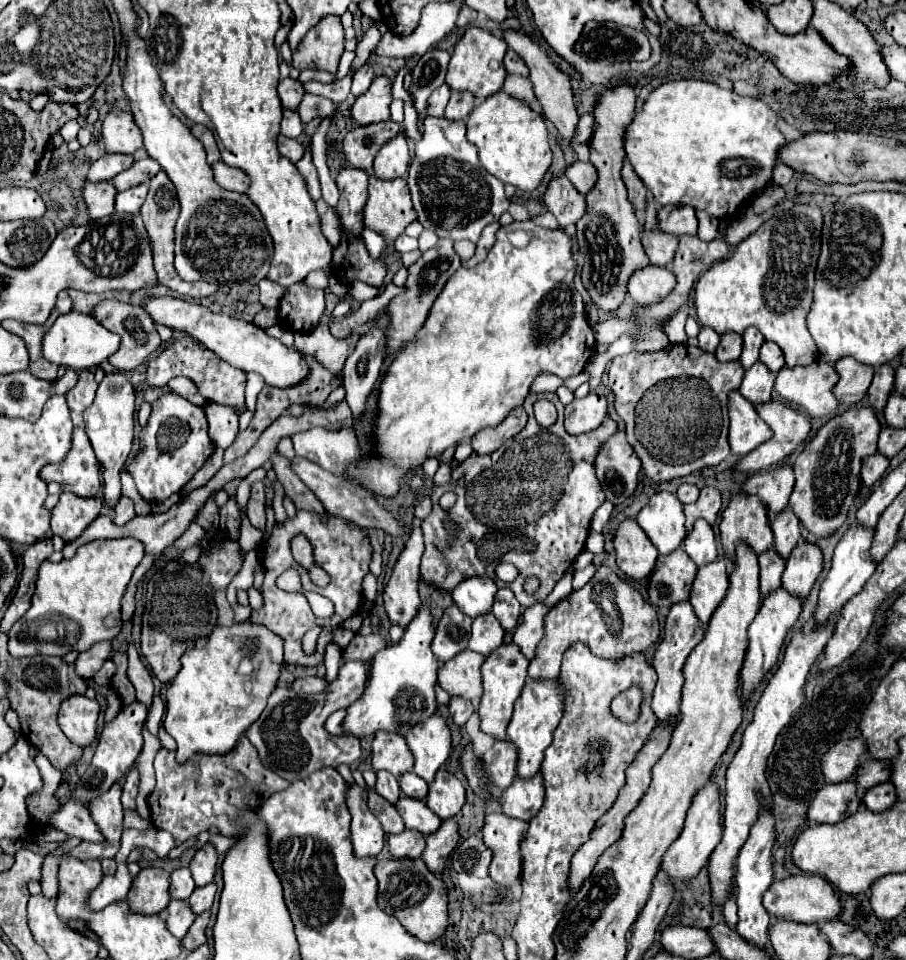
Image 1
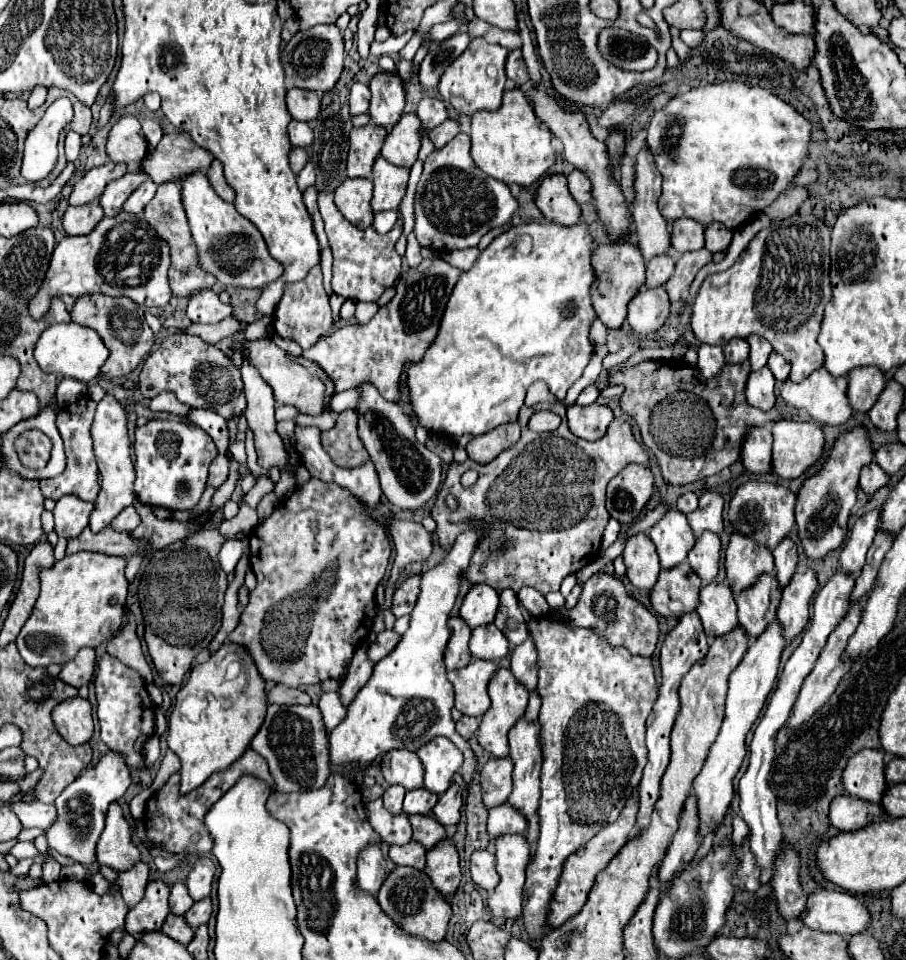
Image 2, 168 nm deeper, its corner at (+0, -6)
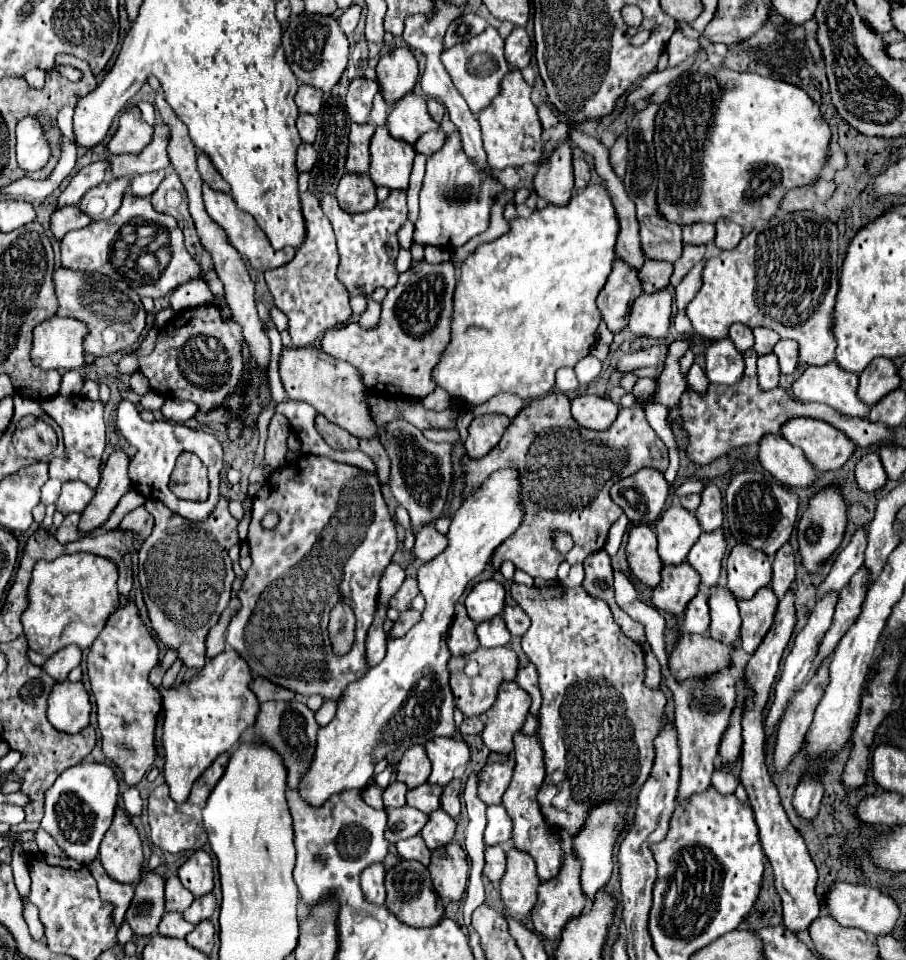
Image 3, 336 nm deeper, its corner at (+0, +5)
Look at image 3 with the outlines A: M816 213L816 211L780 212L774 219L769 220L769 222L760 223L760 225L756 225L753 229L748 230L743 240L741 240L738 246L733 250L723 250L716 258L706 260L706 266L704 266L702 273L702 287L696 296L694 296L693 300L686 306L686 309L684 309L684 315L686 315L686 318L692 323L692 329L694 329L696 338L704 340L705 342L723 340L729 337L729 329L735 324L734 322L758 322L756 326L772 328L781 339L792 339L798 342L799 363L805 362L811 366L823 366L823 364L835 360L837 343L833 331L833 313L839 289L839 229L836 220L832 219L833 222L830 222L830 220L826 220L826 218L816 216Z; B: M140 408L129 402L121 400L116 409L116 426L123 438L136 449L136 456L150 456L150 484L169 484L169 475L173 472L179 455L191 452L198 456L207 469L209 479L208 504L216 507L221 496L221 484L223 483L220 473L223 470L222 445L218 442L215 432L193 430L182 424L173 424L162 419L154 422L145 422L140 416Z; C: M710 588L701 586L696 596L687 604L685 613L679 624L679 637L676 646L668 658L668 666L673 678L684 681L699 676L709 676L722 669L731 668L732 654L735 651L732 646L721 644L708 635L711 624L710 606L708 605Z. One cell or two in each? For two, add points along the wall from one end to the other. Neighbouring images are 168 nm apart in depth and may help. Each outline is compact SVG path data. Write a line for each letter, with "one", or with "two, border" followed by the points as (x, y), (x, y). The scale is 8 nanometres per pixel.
A: one
B: one
C: two, border (680, 634), (682, 632), (707, 634)

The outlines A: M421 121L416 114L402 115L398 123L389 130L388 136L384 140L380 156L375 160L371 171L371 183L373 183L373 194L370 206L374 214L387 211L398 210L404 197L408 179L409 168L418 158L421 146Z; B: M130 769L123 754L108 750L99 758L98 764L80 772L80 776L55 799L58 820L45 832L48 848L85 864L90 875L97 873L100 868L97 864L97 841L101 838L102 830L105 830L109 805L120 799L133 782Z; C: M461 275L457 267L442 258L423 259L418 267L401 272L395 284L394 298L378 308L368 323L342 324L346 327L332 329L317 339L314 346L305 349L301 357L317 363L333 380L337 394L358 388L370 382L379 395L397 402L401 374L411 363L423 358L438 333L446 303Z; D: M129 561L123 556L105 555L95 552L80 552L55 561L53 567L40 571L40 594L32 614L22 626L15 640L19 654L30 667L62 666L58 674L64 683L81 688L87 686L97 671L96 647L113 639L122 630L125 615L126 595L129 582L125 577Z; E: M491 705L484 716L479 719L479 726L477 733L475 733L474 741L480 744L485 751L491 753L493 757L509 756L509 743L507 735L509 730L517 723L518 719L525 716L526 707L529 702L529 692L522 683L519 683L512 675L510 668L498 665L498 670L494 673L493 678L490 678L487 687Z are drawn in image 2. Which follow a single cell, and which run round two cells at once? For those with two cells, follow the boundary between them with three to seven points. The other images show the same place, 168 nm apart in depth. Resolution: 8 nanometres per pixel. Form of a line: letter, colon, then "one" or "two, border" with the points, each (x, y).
A: two, border (380, 156), (392, 164), (408, 168)
B: one
C: one
D: two, border (94, 648), (90, 646), (83, 647), (62, 666)
E: one

